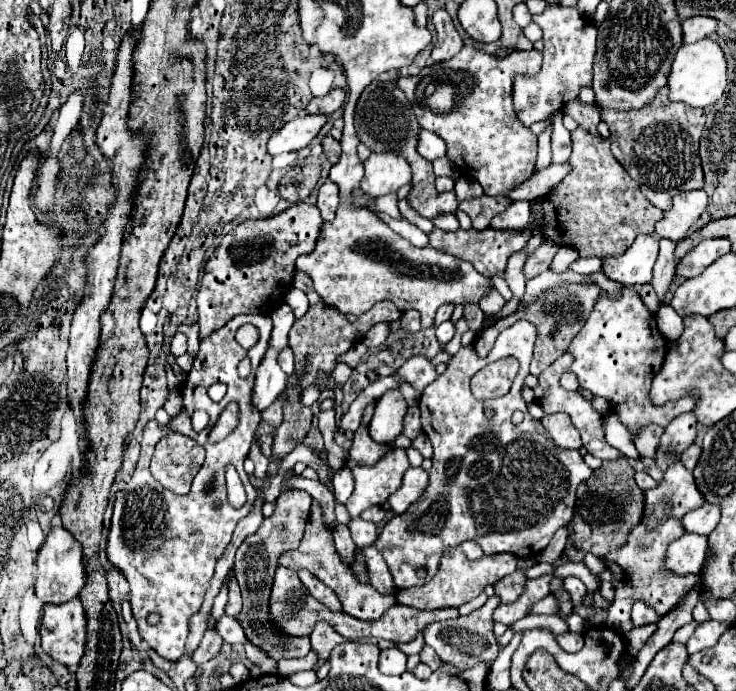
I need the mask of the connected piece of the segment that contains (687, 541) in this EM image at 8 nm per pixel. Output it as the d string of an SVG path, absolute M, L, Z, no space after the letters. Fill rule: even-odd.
M684 533L676 539L666 553L666 569L674 573L698 573L704 565L708 549L708 537L696 533Z

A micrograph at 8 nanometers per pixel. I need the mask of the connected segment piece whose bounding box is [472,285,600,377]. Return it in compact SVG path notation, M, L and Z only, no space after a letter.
M568 285L568 287L562 287L562 289L556 289L552 291L550 295L546 295L542 301L534 303L532 307L526 307L526 309L520 309L516 311L514 315L508 315L504 317L502 321L490 325L490 327L484 327L476 339L474 339L474 349L478 353L478 357L486 357L500 333L502 327L510 327L512 323L516 323L518 319L528 319L536 325L538 329L538 337L536 337L536 367L532 367L532 375L540 375L546 367L550 367L570 345L572 337L582 329L584 321L588 319L588 313L592 311L592 305L596 303L598 299L598 293L600 289L596 285Z

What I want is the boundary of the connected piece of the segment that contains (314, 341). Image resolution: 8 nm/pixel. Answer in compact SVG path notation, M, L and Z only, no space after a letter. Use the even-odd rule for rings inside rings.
M296 271L296 275L294 275L294 287L302 289L308 295L310 307L308 307L308 313L304 317L300 317L300 319L294 321L294 325L290 329L290 337L288 337L288 345L294 351L294 373L288 377L286 389L276 399L276 403L262 413L262 421L260 421L258 431L256 431L256 439L252 443L250 455L248 455L254 461L254 465L256 465L256 469L254 469L254 477L256 479L264 479L266 477L266 469L268 469L268 459L260 453L256 441L258 441L260 435L272 435L272 429L276 429L278 423L282 421L282 409L284 409L284 401L288 399L288 389L292 389L296 385L300 385L300 389L306 389L310 385L318 385L318 389L322 391L326 387L326 379L330 377L330 373L336 367L336 359L340 355L344 355L348 349L352 349L360 341L360 335L366 335L368 329L372 325L380 323L380 321L396 321L400 317L400 311L396 309L396 305L392 305L388 301L380 301L366 315L360 315L354 323L348 323L346 321L346 315L342 315L336 307L328 307L324 303L324 299L318 297L318 293L312 287L312 279L308 275Z

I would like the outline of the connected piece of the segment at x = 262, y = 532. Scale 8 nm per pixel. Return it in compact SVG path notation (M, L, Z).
M288 489L282 493L282 503L276 503L276 509L272 517L264 519L260 529L246 537L242 545L236 551L236 563L234 563L234 577L240 583L242 589L242 601L244 607L240 611L240 621L246 631L246 637L250 643L258 645L264 649L272 659L290 659L290 657L304 657L310 651L310 639L308 637L288 637L282 633L276 633L270 629L268 621L268 597L270 597L270 587L272 587L272 577L276 571L276 559L282 551L286 549L296 549L300 543L300 537L304 535L304 525L306 517L310 511L312 497L306 491L300 489Z

